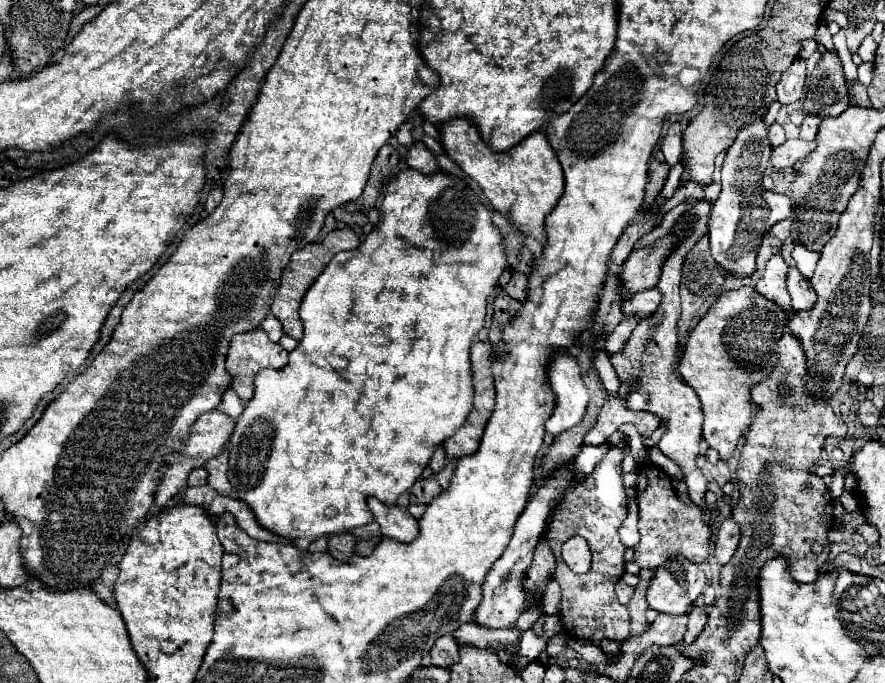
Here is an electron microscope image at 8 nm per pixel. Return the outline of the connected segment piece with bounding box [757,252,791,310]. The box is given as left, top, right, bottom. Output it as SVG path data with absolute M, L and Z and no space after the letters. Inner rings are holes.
M781 252L773 254L771 260L767 262L767 268L765 268L765 272L763 272L759 284L757 284L757 290L759 290L765 298L769 298L769 300L773 300L775 304L783 306L785 310L791 310L789 292L787 292L787 288L785 288L785 274L787 274L787 270L789 270L789 266L785 264Z

